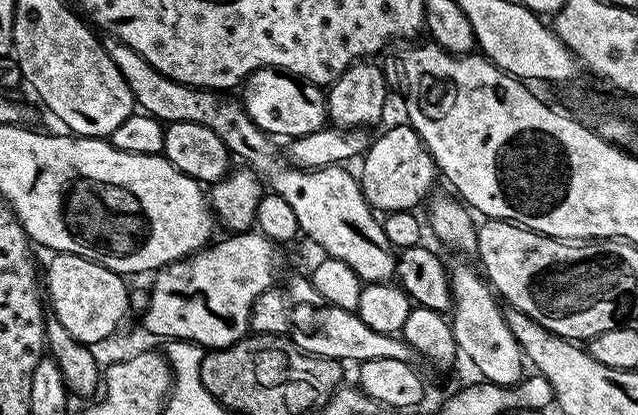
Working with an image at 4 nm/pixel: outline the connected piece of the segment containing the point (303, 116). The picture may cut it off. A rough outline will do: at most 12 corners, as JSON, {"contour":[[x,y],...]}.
{"contour":[[259,67],[242,84],[250,121],[288,141],[329,122],[321,84]]}

